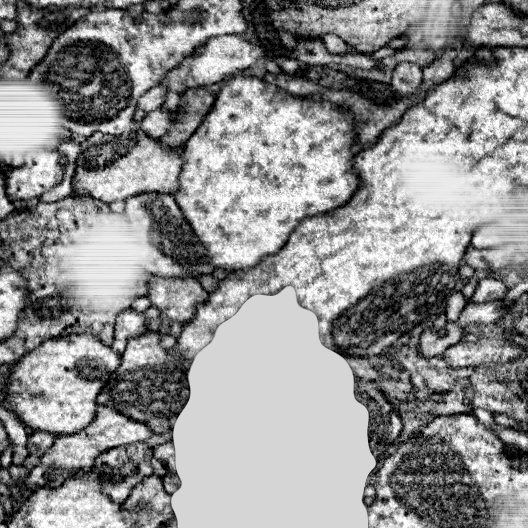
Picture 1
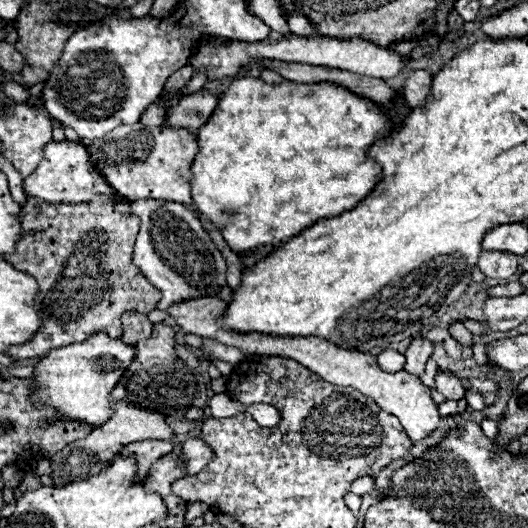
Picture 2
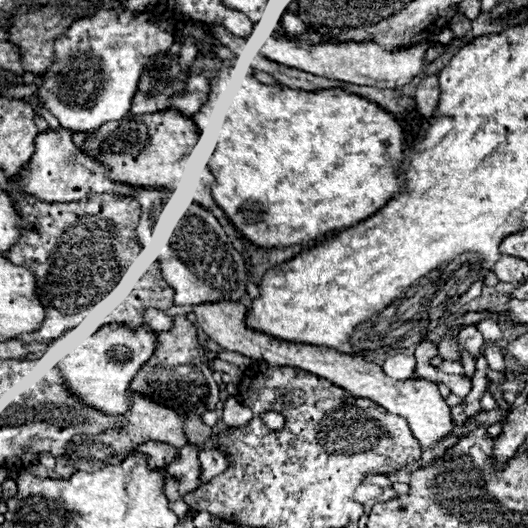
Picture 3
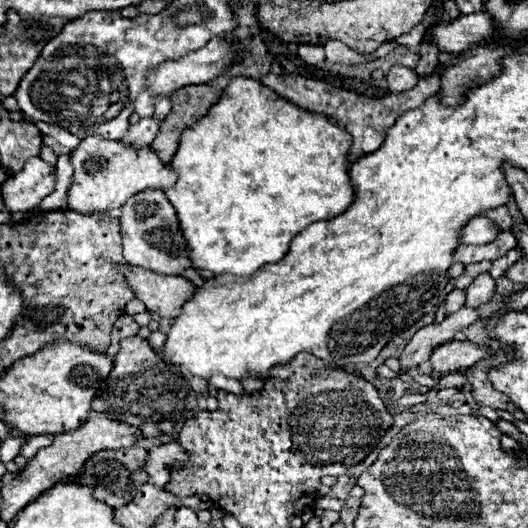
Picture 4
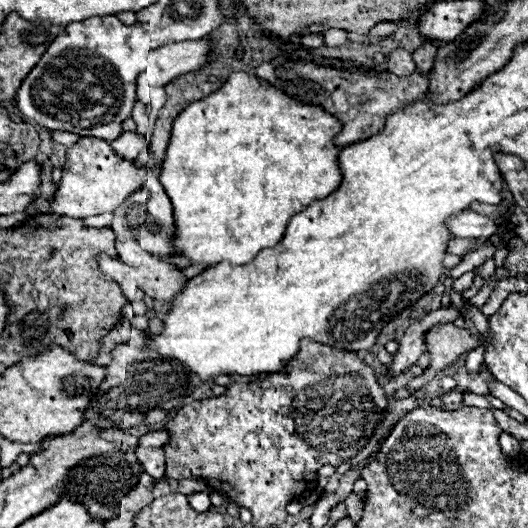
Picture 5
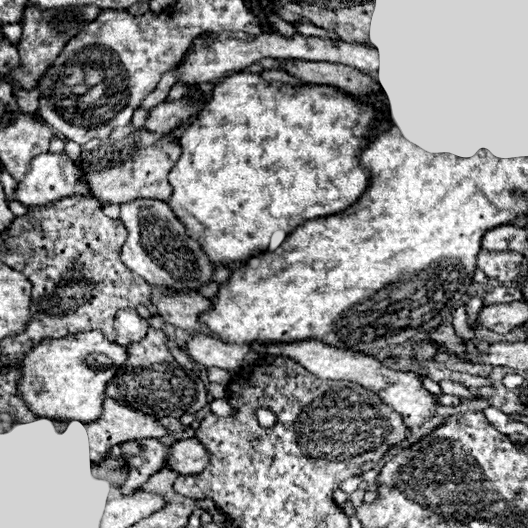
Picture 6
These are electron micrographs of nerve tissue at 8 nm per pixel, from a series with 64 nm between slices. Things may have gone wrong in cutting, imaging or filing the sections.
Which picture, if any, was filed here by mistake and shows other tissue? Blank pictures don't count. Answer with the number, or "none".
none

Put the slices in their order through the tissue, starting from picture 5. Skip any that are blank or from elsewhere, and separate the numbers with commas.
5, 4, 1, 6, 2, 3

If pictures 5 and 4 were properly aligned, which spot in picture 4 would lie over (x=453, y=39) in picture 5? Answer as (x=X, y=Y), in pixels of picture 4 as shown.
(x=449, y=54)

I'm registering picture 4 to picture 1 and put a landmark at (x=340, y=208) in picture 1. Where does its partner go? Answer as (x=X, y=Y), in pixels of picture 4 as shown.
(x=346, y=216)

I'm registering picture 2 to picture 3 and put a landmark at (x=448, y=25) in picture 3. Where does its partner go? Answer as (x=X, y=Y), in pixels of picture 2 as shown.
(x=447, y=28)

